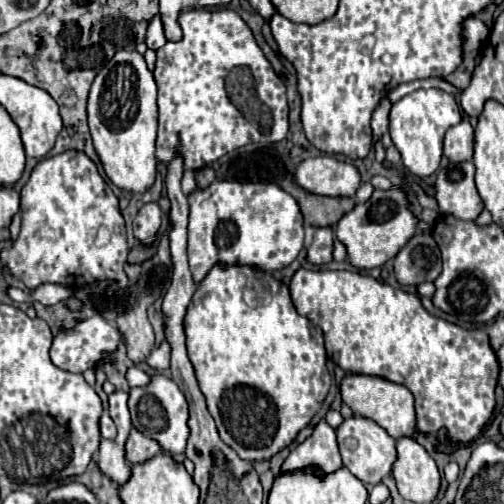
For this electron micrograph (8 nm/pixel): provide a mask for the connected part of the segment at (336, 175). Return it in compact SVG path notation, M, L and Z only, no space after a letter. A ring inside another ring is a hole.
M315 156L299 164L295 182L321 196L355 196L361 176L349 162L341 162L331 156Z

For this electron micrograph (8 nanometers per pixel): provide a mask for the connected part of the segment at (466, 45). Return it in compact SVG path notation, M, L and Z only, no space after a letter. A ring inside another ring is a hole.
M467 18L463 22L463 52L481 48L475 44L481 44L481 40L487 40L487 36L489 36L489 28L479 18Z

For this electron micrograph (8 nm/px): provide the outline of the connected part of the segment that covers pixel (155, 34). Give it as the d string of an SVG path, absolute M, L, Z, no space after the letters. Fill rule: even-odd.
M155 16L155 18L151 20L151 24L149 24L149 32L147 32L145 44L147 44L147 48L151 48L151 50L159 50L165 42L167 42L167 40L165 40L165 34L163 34L163 24L161 24L159 16Z

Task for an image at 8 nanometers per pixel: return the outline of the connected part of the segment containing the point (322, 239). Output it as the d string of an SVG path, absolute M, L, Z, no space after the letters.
M317 228L313 244L309 246L307 254L311 264L327 264L333 260L333 230L331 228Z

